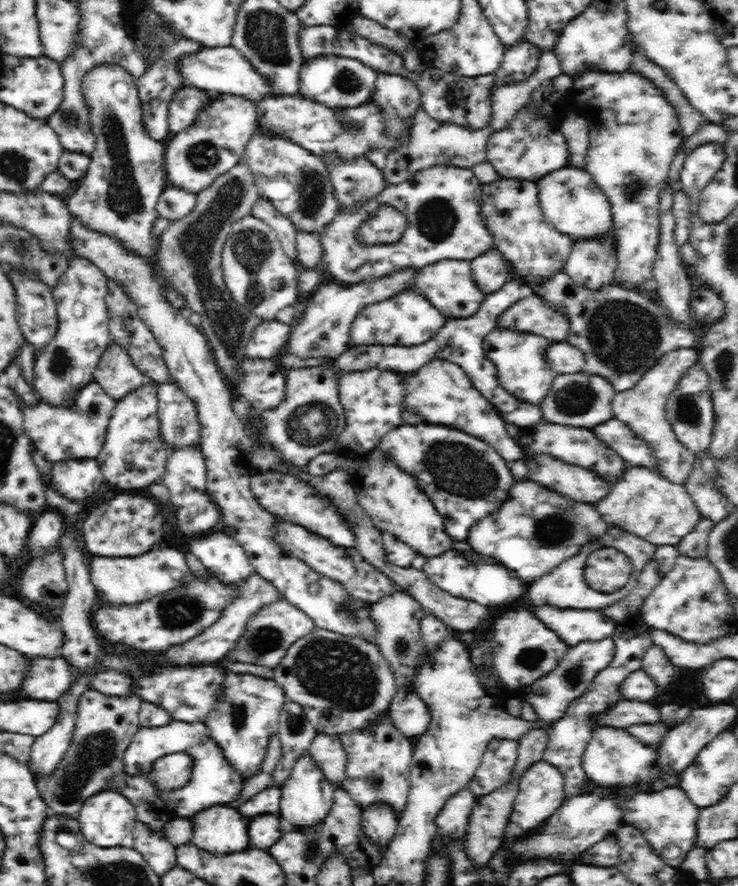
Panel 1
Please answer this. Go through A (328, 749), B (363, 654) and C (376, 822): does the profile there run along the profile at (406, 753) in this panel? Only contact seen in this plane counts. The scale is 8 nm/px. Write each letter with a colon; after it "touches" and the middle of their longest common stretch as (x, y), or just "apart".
A: touches (345, 757)
B: touches (365, 728)
C: touches (384, 803)

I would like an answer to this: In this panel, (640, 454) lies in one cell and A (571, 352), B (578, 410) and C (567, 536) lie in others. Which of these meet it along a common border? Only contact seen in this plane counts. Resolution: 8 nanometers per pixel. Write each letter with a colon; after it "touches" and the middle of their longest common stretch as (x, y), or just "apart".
A: apart
B: touches (601, 423)
C: apart

